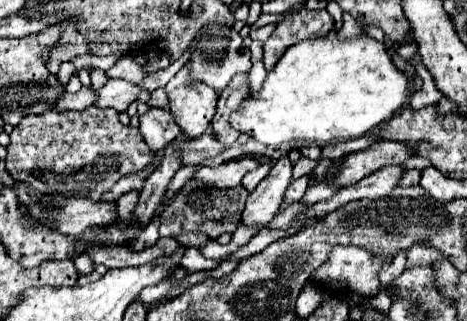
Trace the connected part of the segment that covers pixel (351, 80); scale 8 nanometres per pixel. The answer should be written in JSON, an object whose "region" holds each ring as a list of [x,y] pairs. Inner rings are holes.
{"region":[[[331,35],[291,45],[277,61],[273,71],[267,73],[261,89],[251,91],[249,99],[245,99],[241,107],[229,115],[229,123],[235,131],[249,135],[263,145],[279,145],[289,141],[315,141],[325,145],[369,133],[377,125],[389,121],[393,113],[407,103],[407,99],[409,79],[395,67],[383,43],[367,35],[343,43]]]}

